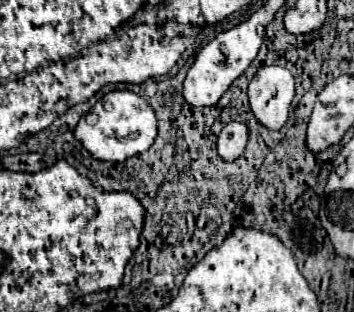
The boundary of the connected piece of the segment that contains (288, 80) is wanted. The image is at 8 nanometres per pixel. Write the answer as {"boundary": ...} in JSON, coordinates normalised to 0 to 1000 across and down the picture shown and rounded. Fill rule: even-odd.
{"boundary":[[[737,215],[709,253],[698,304],[726,388],[754,413],[794,413],[833,311],[833,253],[805,215]]]}

